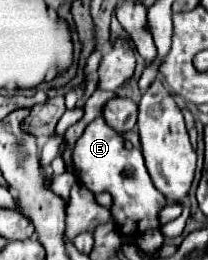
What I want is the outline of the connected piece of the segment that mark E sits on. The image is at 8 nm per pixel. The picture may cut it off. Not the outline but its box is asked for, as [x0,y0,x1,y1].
[72,116,168,236]

